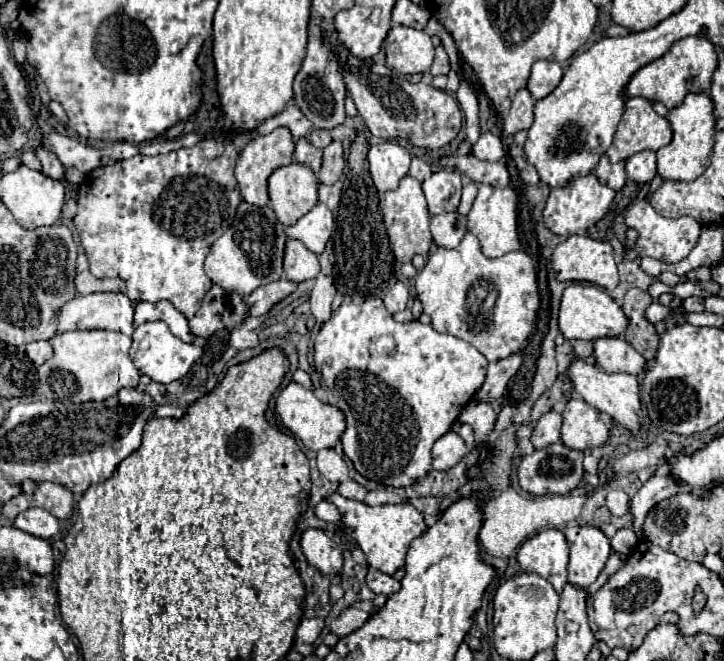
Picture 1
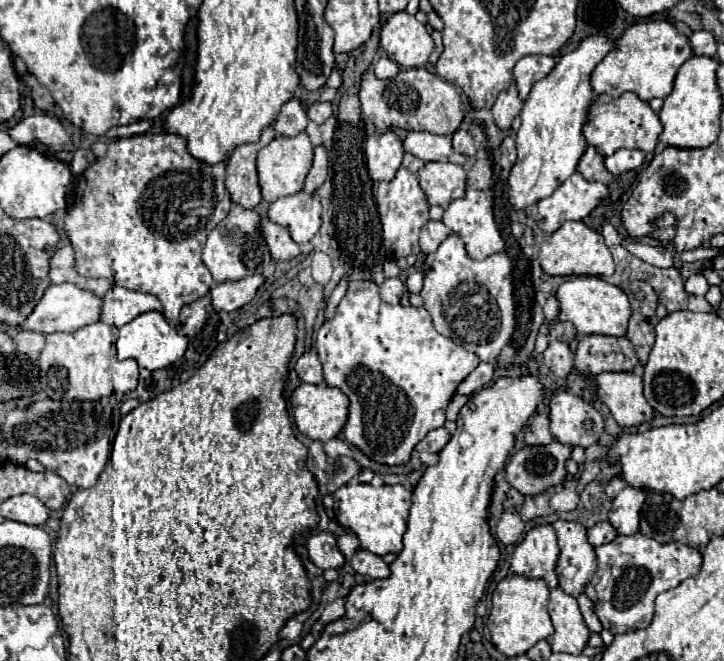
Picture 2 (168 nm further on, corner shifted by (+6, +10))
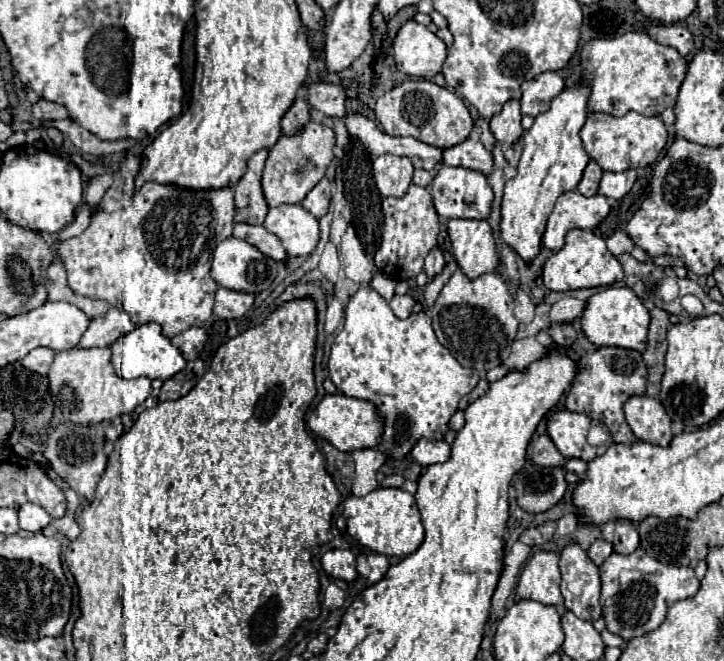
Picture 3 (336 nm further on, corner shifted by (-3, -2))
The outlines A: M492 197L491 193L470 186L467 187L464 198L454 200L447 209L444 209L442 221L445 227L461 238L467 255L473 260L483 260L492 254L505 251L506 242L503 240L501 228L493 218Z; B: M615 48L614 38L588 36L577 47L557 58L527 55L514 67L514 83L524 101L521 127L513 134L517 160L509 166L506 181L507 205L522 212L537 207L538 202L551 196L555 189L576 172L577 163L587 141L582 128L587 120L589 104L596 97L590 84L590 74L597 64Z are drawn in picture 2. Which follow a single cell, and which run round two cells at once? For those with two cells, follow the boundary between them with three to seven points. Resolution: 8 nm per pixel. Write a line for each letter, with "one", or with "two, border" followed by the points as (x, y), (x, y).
A: one
B: two, border (557, 60), (551, 71), (530, 89), (524, 101)

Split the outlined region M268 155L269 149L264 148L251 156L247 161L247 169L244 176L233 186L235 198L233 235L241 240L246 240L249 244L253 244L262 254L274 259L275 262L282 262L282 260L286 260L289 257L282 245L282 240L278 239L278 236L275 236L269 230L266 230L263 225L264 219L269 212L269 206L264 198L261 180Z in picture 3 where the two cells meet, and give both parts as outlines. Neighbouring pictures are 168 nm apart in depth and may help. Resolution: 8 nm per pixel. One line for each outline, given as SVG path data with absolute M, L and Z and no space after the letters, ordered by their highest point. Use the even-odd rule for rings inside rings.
M269 149L259 150L247 161L244 176L233 186L235 223L263 225L269 206L262 190L262 175Z
M234 223L233 235L241 240L246 240L249 244L253 244L262 254L274 259L275 262L282 262L289 257L282 245L282 240L266 230L264 225Z

